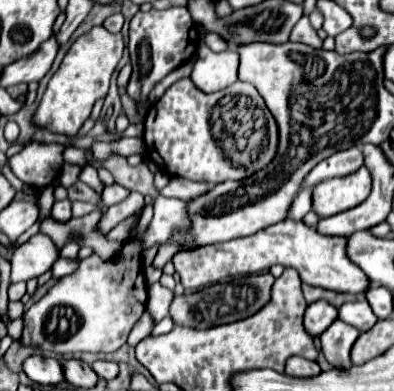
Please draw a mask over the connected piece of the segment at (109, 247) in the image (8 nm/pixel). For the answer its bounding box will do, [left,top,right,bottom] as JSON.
[39,209,121,259]

